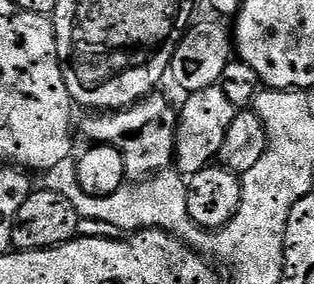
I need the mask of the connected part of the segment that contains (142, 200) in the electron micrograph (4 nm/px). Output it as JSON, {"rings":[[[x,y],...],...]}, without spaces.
{"rings":[[[70,157],[61,161],[50,171],[55,177],[51,184],[54,192],[64,195],[74,206],[81,219],[94,220],[106,224],[124,234],[138,233],[141,230],[171,230],[178,222],[187,219],[187,181],[174,170],[165,170],[148,179],[123,183],[120,189],[108,196],[92,197],[79,189],[76,180],[77,159]]]}

